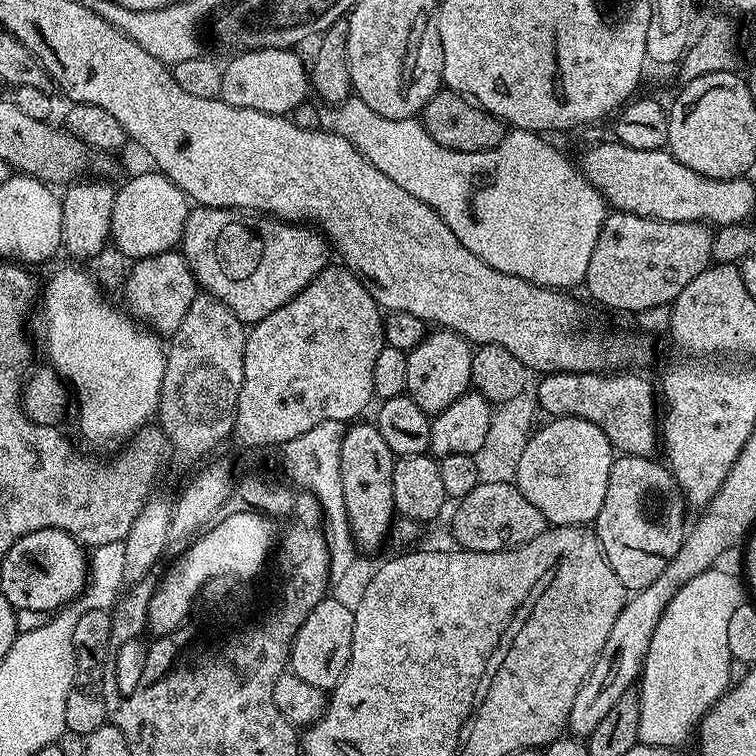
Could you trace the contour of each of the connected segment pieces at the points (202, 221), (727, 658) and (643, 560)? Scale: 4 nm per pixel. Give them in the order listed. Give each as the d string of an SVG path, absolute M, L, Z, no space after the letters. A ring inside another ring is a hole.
M193 207L186 218L184 236L178 248L183 252L197 285L207 295L221 300L245 326L257 324L266 318L266 314L274 314L278 306L286 306L290 298L297 296L330 264L330 245L324 233L315 227L235 208Z
M713 566L690 578L674 598L664 607L654 638L650 638L650 648L646 650L644 667L640 669L638 691L640 693L640 717L638 718L639 743L663 748L685 747L688 739L693 739L700 719L711 710L728 691L733 683L733 658L730 654L730 618L738 606L745 603L746 588L739 575L726 574L718 566Z
M617 455L610 466L610 482L606 482L606 499L602 501L602 510L598 510L594 521L594 531L600 540L604 557L610 562L618 582L629 592L641 592L678 554L686 535L684 524L686 501L680 494L676 479L659 459L647 456Z

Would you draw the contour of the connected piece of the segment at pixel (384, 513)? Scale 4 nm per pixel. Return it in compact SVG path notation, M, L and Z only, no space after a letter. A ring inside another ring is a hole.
M352 422L344 429L342 438L342 498L346 502L345 515L361 553L372 552L380 548L389 539L394 523L394 490L392 489L392 471L397 462L390 446L382 434L378 434L375 423L360 424Z

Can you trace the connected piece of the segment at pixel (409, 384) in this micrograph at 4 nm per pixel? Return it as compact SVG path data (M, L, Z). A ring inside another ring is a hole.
M432 330L418 346L408 351L406 386L404 391L422 410L435 414L446 410L450 402L462 398L472 382L472 354L474 348L465 336L447 330Z

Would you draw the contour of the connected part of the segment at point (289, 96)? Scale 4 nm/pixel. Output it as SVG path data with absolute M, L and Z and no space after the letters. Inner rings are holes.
M259 48L233 55L236 57L223 65L219 99L246 110L262 110L275 116L291 114L310 96L310 74L298 53L290 48Z

